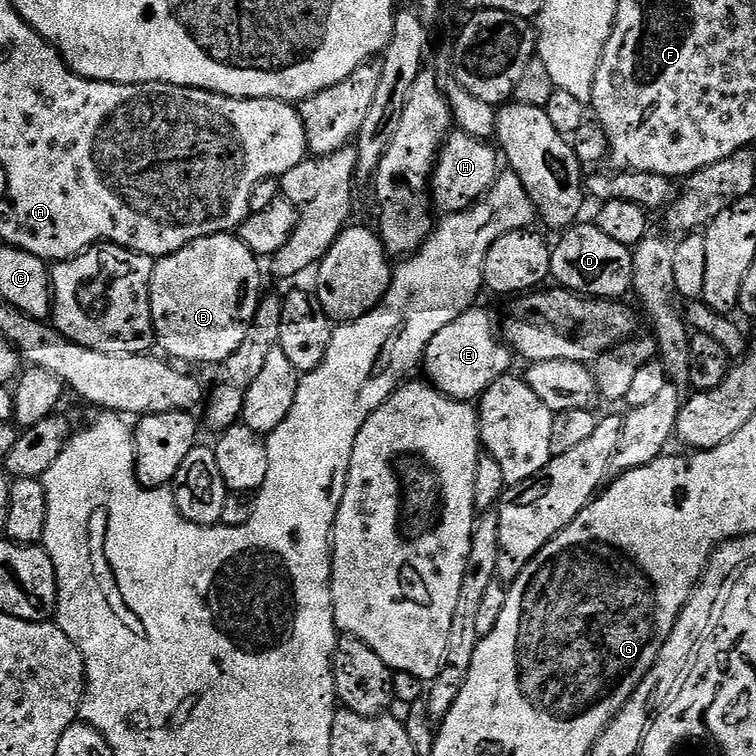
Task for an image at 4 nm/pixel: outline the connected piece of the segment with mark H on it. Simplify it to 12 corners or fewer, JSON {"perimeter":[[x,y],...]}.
{"perimeter":[[459,130],[430,181],[437,213],[465,212],[502,171],[487,140]]}

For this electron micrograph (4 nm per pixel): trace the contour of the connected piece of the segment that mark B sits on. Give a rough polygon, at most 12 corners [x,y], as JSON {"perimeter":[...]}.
{"perimeter":[[232,234],[152,265],[155,343],[223,364],[260,305],[258,257]]}

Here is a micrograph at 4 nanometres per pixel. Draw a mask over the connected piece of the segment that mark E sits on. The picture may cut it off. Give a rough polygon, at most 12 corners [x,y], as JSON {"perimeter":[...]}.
{"perimeter":[[466,309],[426,346],[427,383],[479,401],[514,353],[486,309]]}

